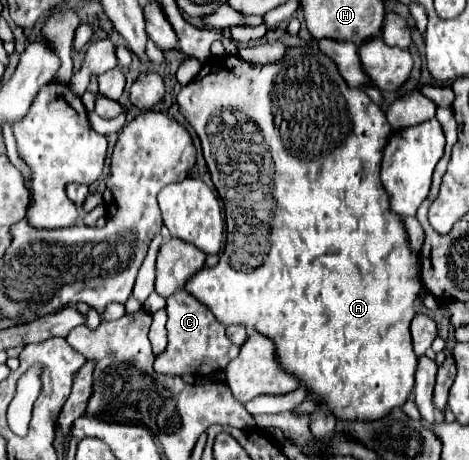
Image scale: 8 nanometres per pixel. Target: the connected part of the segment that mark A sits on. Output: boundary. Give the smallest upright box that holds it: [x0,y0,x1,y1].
[177,44,421,420]

